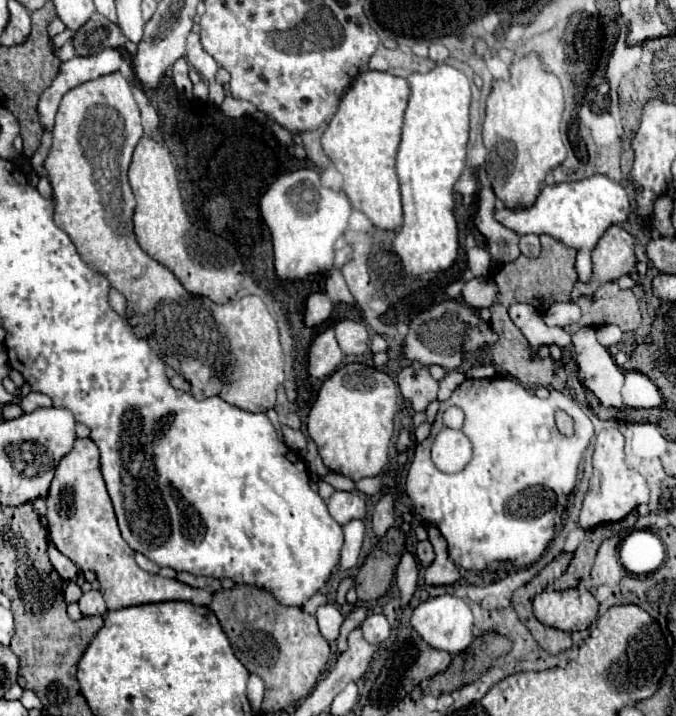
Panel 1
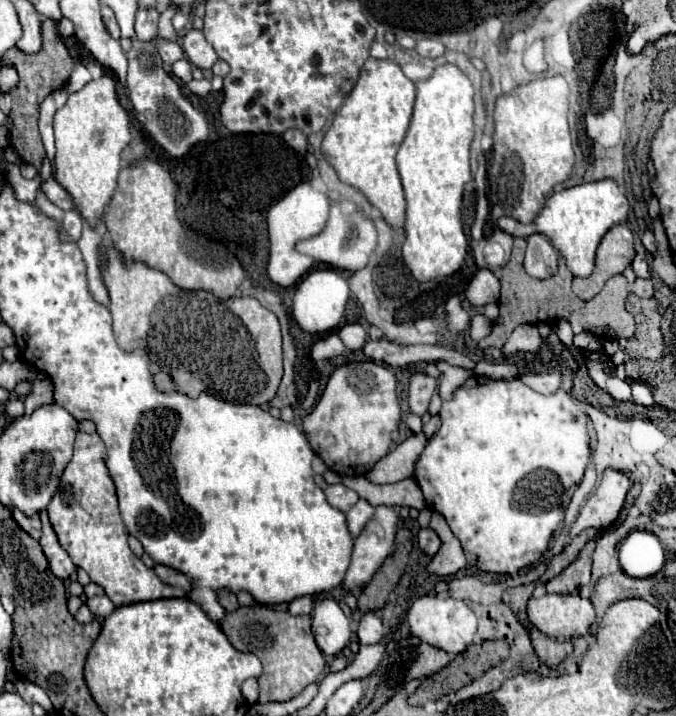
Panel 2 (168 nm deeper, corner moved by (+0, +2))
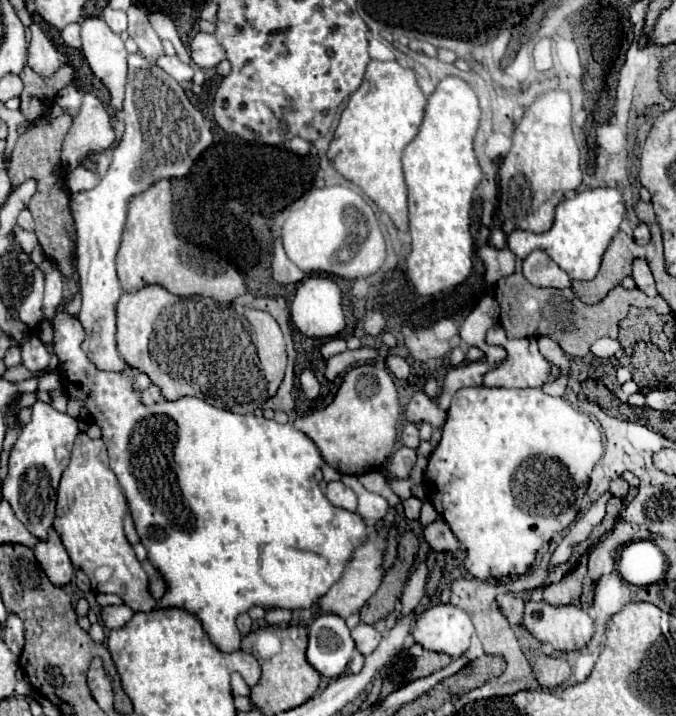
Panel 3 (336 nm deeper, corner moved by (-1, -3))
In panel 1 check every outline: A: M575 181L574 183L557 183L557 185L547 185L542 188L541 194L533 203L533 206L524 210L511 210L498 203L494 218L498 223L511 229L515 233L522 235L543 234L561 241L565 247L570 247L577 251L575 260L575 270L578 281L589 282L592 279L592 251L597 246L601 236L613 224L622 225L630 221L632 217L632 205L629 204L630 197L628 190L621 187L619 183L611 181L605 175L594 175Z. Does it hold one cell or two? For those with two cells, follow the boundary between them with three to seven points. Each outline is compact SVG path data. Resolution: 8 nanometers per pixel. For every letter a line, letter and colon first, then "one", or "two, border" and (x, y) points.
A: one

